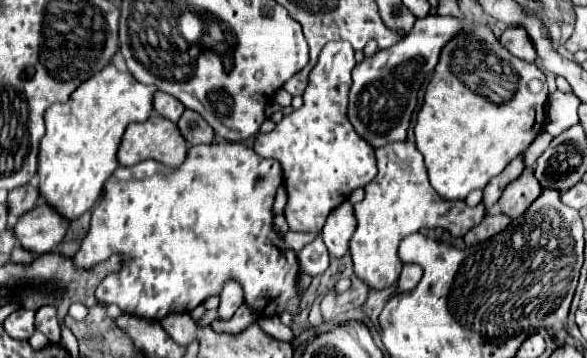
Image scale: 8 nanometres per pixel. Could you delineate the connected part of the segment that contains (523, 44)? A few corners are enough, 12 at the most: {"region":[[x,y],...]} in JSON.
{"region":[[509,26],[499,42],[517,58],[535,62],[523,28]]}

